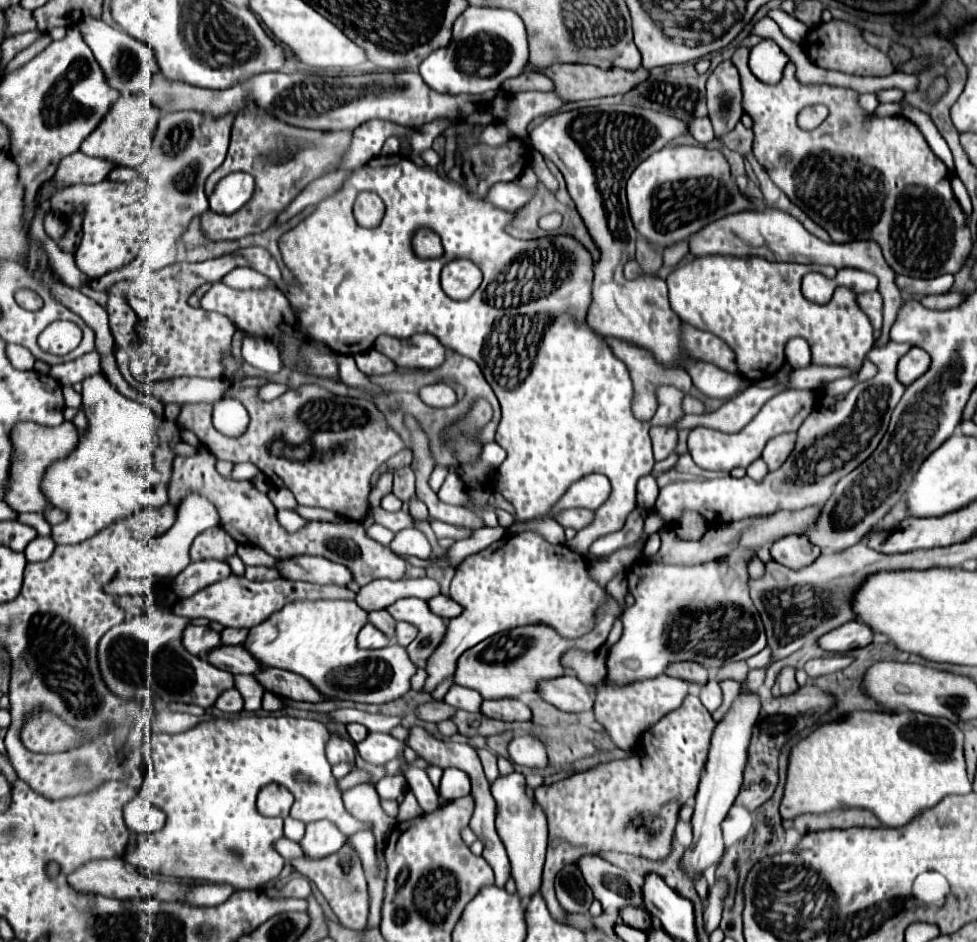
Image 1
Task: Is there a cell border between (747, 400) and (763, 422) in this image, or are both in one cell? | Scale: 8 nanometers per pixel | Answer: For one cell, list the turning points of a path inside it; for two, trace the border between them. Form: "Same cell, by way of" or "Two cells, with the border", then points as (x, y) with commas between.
Two cells, with the border (690, 430), (694, 429), (694, 427), (704, 426), (723, 431), (724, 433), (738, 433), (760, 412), (766, 401), (775, 397), (784, 389)

